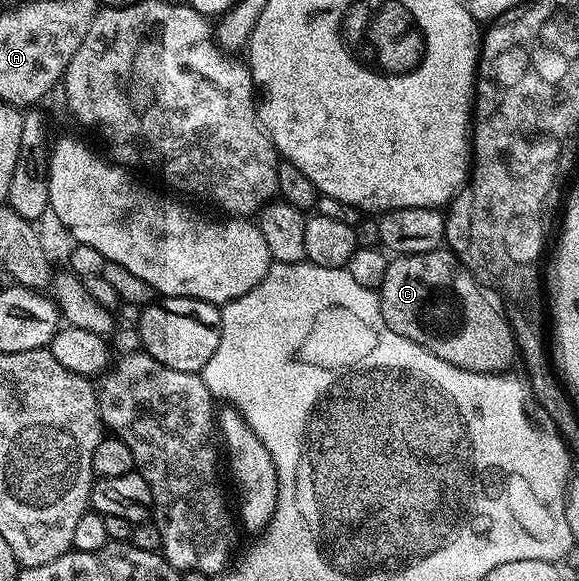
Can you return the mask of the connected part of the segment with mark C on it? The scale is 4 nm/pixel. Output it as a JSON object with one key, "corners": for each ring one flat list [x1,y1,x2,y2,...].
{"corners":[[441,247,418,255,393,256,386,267,386,279,382,279,378,292,382,315,390,331,398,331,398,335,418,343,454,367,475,373,498,373,507,370,512,356,517,356,516,338,512,335,512,326,504,316,503,308,498,307,484,286,472,276,472,272,447,248]]}

